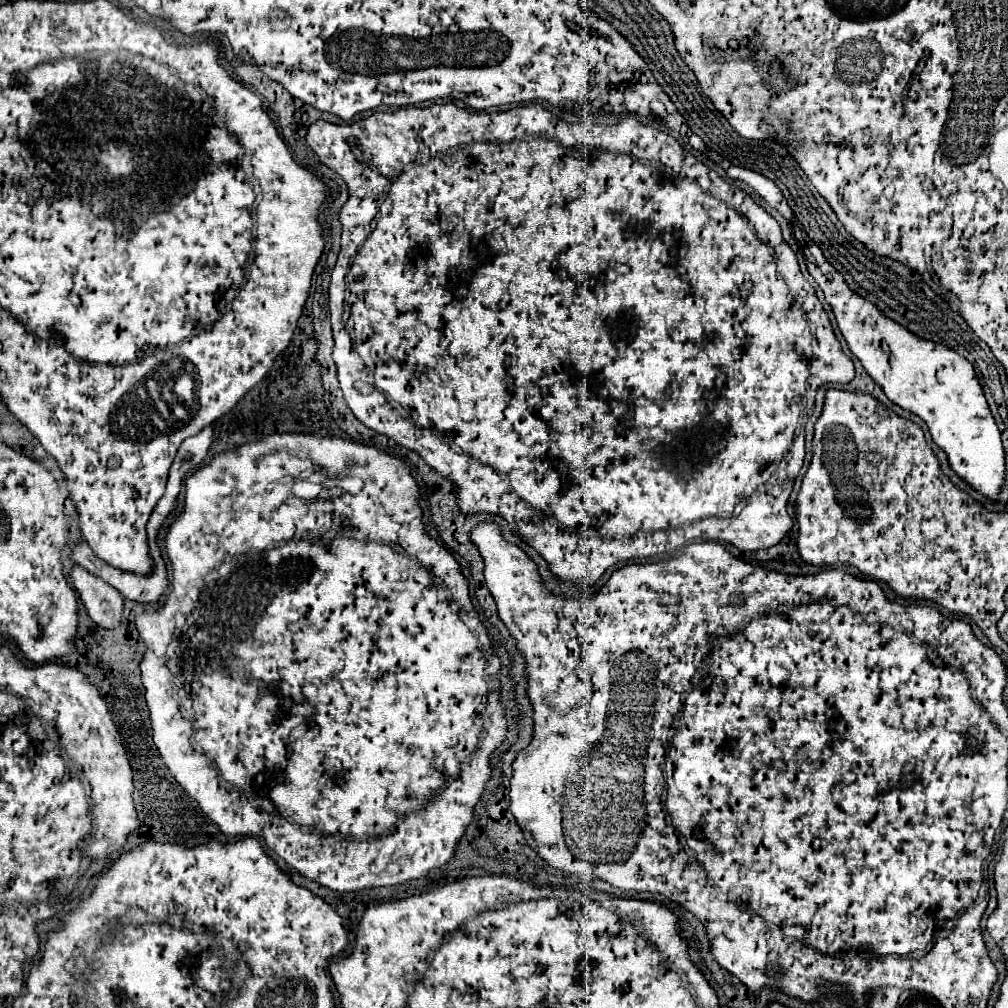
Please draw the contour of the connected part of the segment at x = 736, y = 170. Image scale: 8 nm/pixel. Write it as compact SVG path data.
M723 158L723 160L720 161L720 166L725 170L726 174L728 174L728 177L732 178L732 180L742 180L742 182L748 184L758 196L762 196L762 198L764 198L774 210L778 210L784 218L788 221L793 220L794 214L792 210L790 210L786 198L782 196L780 188L778 188L772 180L768 180L766 176L762 176L762 174L758 174L758 172L754 172L754 170L734 166L726 158Z

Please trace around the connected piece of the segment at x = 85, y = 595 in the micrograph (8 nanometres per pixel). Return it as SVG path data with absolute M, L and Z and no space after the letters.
M76 566L72 570L72 580L74 588L80 594L88 616L104 630L114 630L120 626L122 620L122 610L124 610L124 600L122 596L108 586L104 580L88 574L82 566Z

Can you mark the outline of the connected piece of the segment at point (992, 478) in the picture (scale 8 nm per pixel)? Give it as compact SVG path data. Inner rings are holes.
M814 242L806 248L806 268L832 306L838 328L864 370L882 386L894 404L918 414L928 424L932 440L948 454L950 466L960 478L996 500L1004 484L1004 448L972 364L944 344L912 334L908 328L884 316L876 304L850 290L844 276L824 258Z

